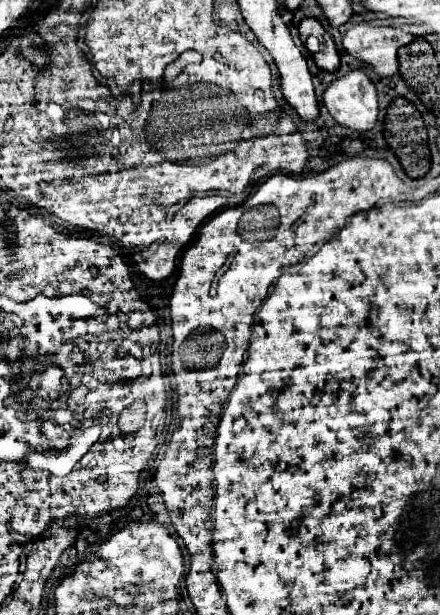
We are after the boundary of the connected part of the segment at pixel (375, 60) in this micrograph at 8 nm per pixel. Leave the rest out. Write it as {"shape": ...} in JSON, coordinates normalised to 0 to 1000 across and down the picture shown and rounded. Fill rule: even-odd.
{"shape":[[[807,37],[780,57],[780,80],[825,102],[848,106],[866,125],[902,119],[902,80],[934,70],[943,60],[934,54],[907,50],[898,44],[857,44],[843,37]]]}

